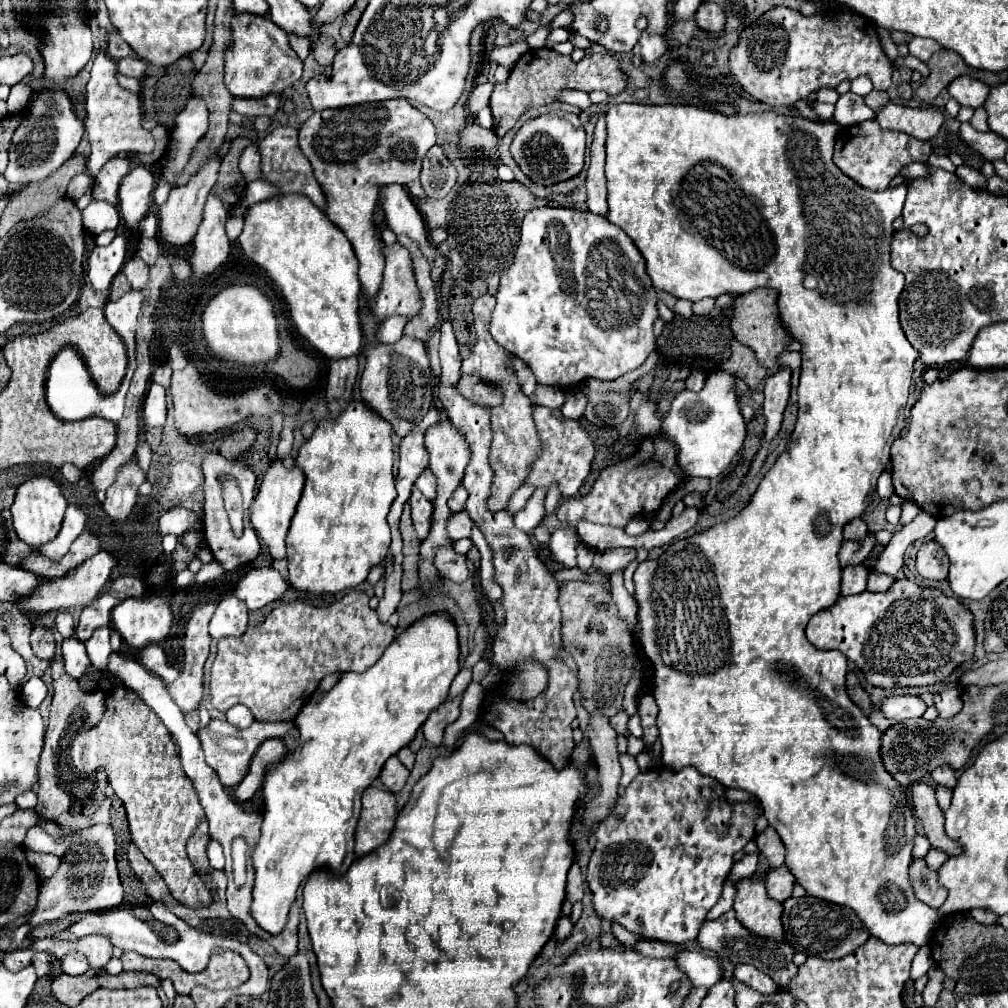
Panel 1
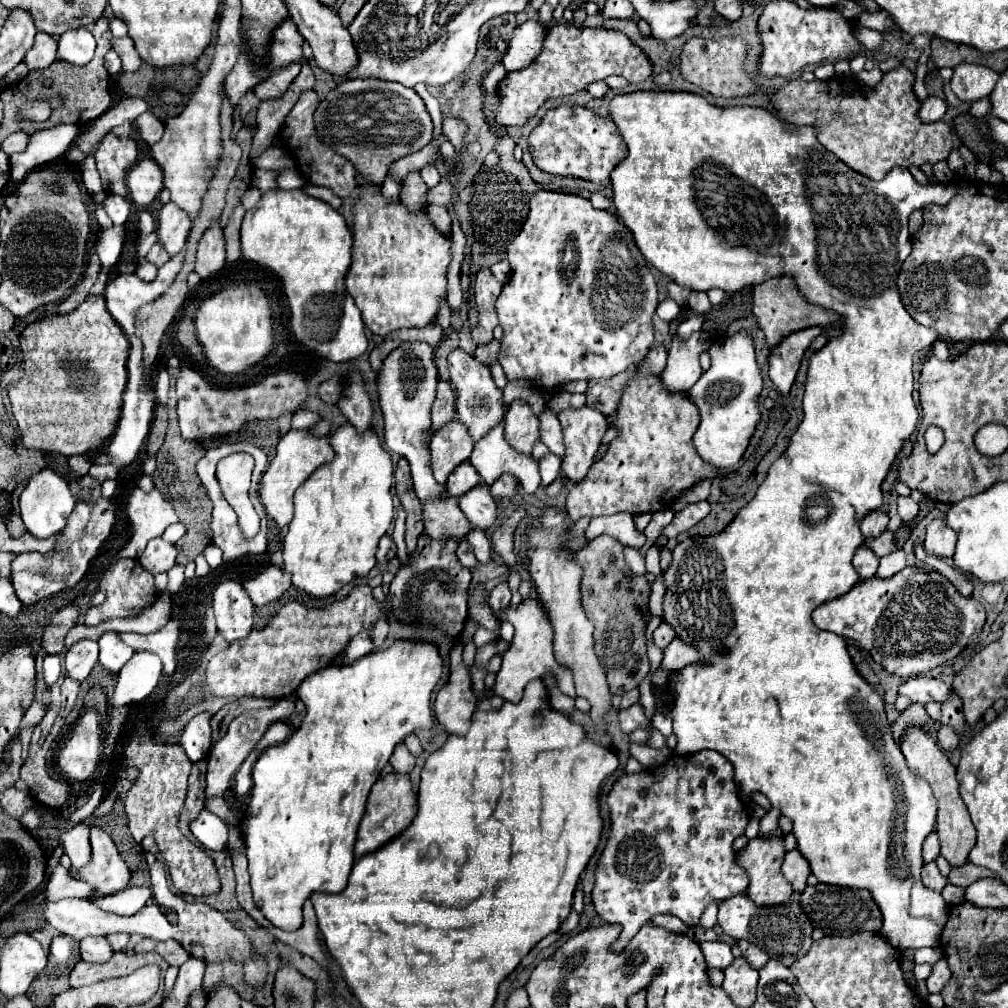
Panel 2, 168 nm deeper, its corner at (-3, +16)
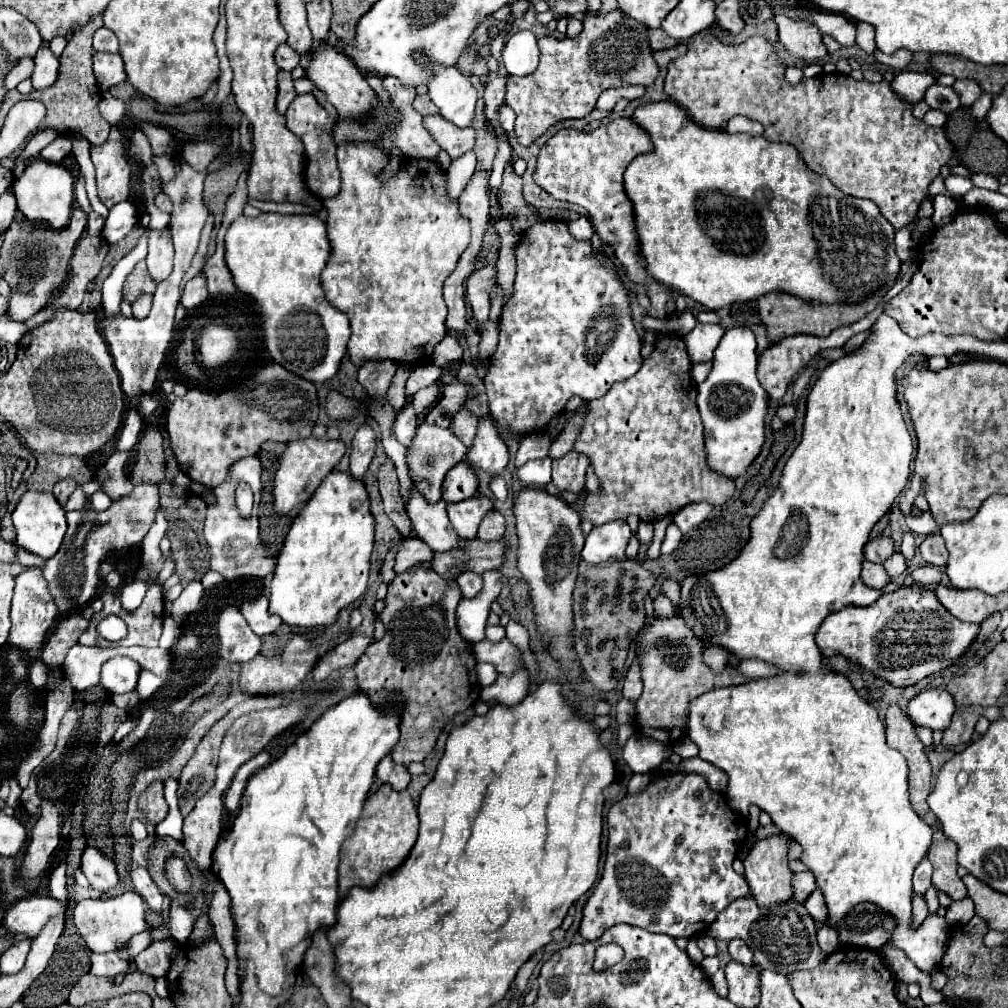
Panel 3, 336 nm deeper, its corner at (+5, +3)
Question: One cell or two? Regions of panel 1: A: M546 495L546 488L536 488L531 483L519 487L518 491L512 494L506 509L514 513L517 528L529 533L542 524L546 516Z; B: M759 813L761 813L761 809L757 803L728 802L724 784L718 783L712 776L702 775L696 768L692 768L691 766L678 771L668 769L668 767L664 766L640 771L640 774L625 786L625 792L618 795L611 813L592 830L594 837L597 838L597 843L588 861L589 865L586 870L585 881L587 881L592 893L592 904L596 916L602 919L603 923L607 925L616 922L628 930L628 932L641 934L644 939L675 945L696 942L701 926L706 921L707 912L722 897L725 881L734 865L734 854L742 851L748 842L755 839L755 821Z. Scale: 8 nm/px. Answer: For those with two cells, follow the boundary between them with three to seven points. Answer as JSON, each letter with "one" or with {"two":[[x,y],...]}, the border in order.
{"A":{"two":[[536,488],[526,504],[514,514]]},"B":"one"}

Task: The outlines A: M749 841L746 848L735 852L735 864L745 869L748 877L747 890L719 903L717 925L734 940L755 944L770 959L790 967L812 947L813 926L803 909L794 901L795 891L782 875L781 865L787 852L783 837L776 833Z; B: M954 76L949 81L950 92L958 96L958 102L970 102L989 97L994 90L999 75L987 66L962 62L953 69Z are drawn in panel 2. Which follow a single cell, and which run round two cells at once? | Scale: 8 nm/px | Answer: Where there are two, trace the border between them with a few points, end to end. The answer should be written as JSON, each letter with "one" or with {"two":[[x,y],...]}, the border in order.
{"A":{"two":[[745,892],[757,905],[785,904],[793,900]]},"B":"one"}

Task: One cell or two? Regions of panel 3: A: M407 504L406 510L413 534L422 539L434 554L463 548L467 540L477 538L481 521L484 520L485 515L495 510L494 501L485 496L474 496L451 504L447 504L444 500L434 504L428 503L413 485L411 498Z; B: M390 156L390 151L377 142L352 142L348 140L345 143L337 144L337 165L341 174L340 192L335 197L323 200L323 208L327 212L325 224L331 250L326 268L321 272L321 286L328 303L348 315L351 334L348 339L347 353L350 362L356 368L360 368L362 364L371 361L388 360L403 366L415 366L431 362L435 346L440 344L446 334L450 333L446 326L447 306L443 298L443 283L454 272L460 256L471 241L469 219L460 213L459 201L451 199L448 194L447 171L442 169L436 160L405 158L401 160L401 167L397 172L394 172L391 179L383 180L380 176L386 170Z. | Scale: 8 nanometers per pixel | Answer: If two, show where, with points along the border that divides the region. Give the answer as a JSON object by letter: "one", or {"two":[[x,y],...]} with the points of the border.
{"A":{"two":[[447,504],[445,510],[449,523],[465,541]]},"B":"one"}

